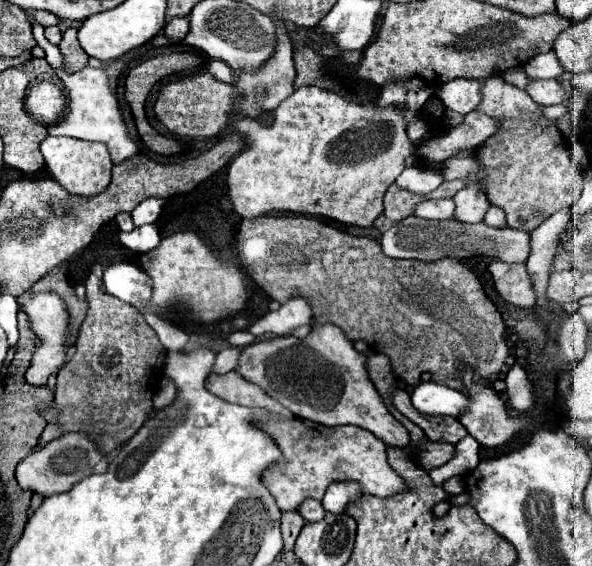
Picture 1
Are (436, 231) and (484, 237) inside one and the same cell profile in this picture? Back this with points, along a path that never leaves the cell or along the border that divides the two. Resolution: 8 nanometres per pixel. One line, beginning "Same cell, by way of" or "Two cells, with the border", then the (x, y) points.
Same cell, by way of (467, 239)

